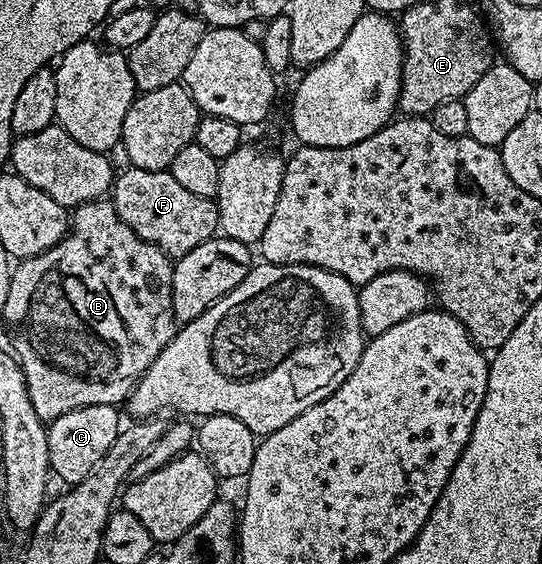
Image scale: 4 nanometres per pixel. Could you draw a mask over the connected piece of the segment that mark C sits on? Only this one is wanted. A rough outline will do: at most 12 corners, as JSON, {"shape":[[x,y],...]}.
{"shape":[[115,404],[70,410],[47,425],[55,479],[82,482],[114,446]]}

